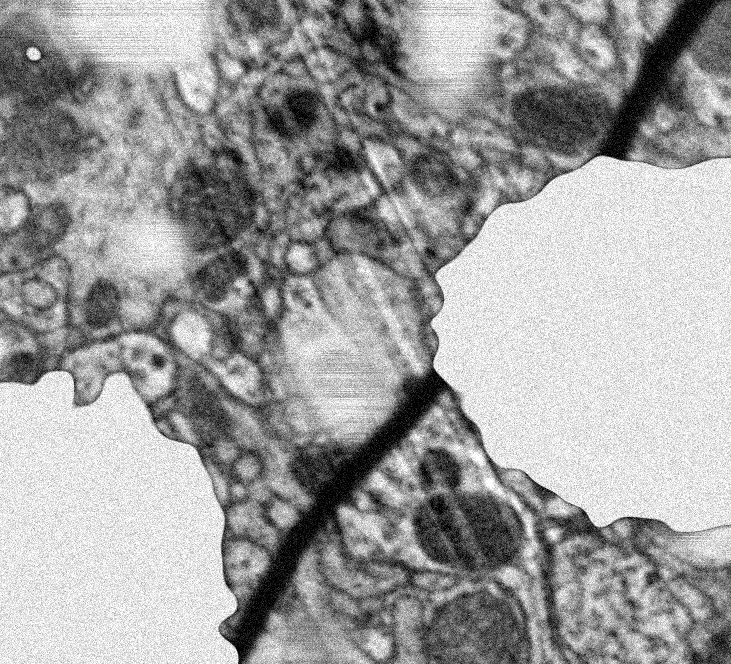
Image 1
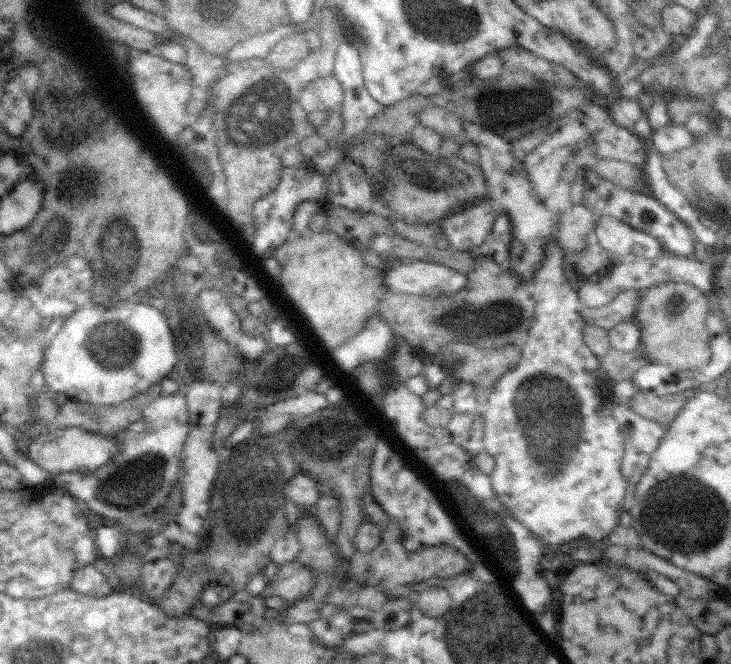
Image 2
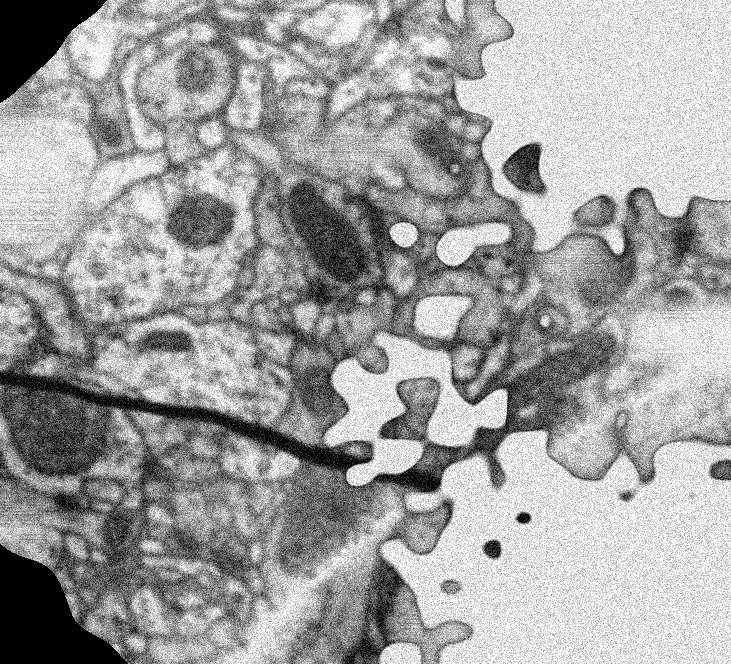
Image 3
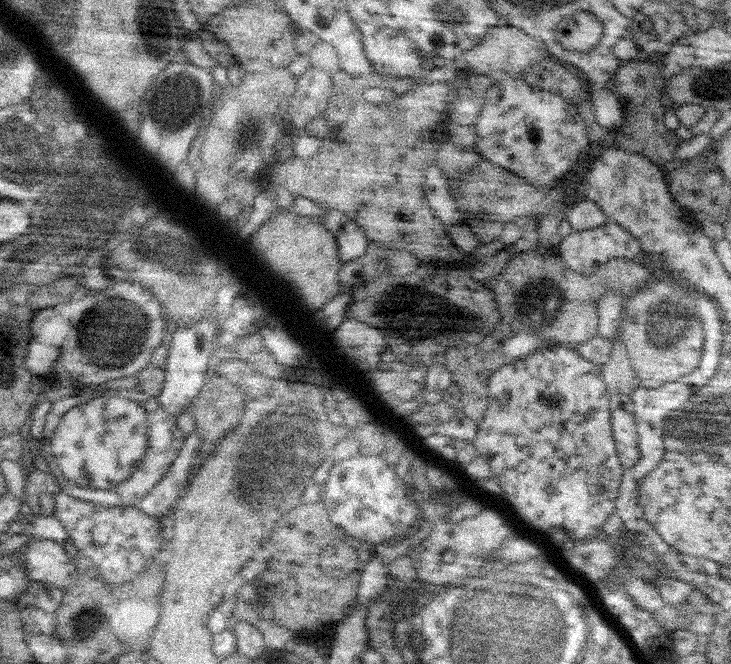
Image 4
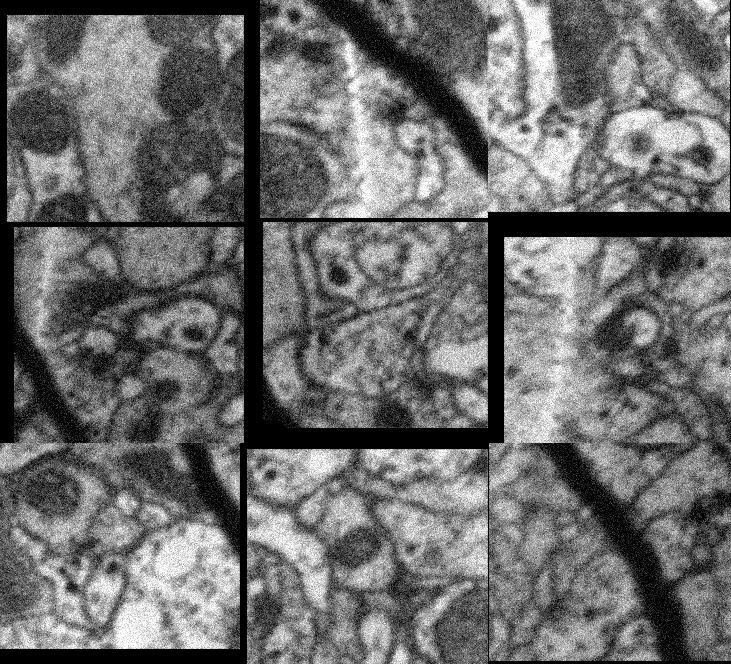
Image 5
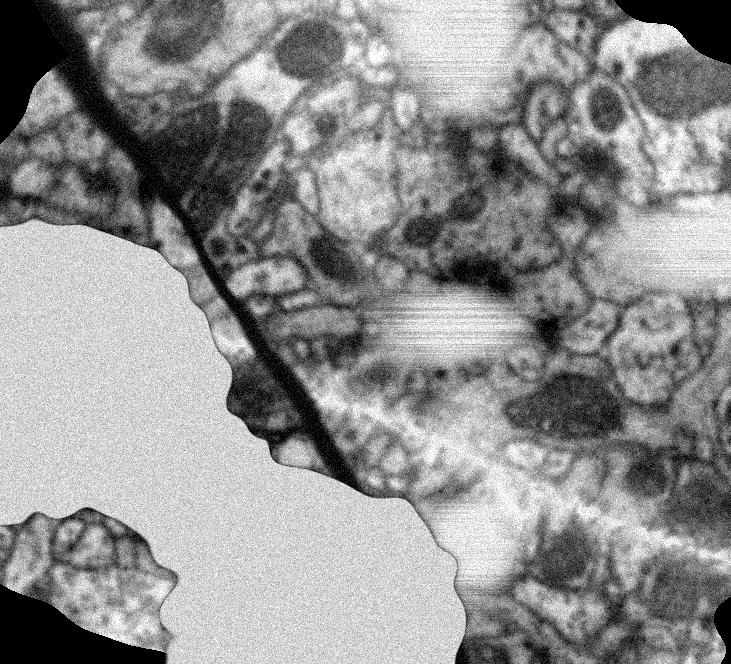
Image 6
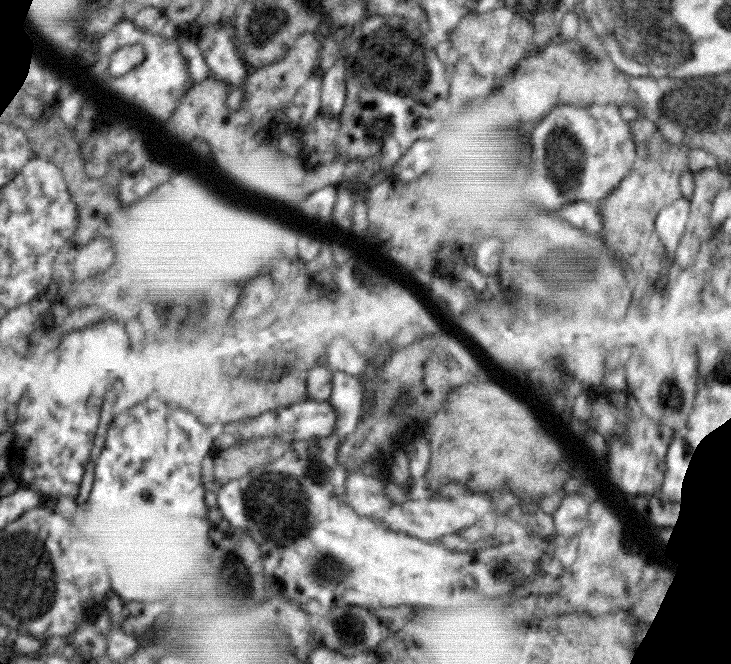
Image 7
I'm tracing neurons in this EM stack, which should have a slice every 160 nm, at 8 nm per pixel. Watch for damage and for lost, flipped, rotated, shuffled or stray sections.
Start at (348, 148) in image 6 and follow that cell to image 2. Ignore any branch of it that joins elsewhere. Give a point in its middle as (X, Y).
(335, 294)

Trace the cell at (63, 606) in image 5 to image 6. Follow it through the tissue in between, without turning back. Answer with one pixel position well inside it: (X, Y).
(633, 553)

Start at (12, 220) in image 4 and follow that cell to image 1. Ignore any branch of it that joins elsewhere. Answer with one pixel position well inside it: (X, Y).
(3, 211)

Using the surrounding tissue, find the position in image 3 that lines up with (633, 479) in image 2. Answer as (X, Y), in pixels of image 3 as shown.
(85, 220)

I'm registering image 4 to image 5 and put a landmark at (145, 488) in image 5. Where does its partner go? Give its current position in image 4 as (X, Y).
(586, 328)

